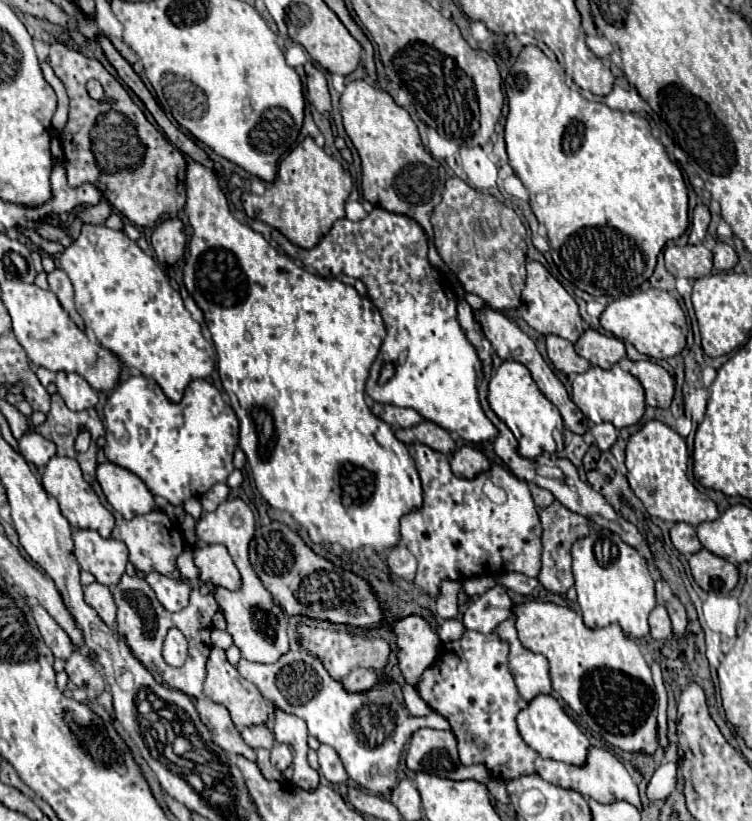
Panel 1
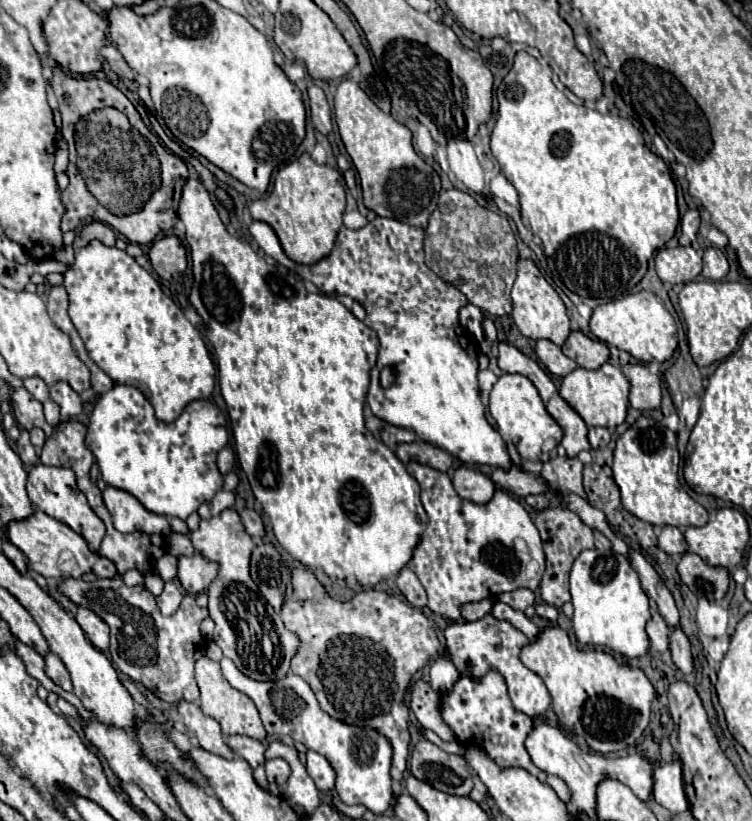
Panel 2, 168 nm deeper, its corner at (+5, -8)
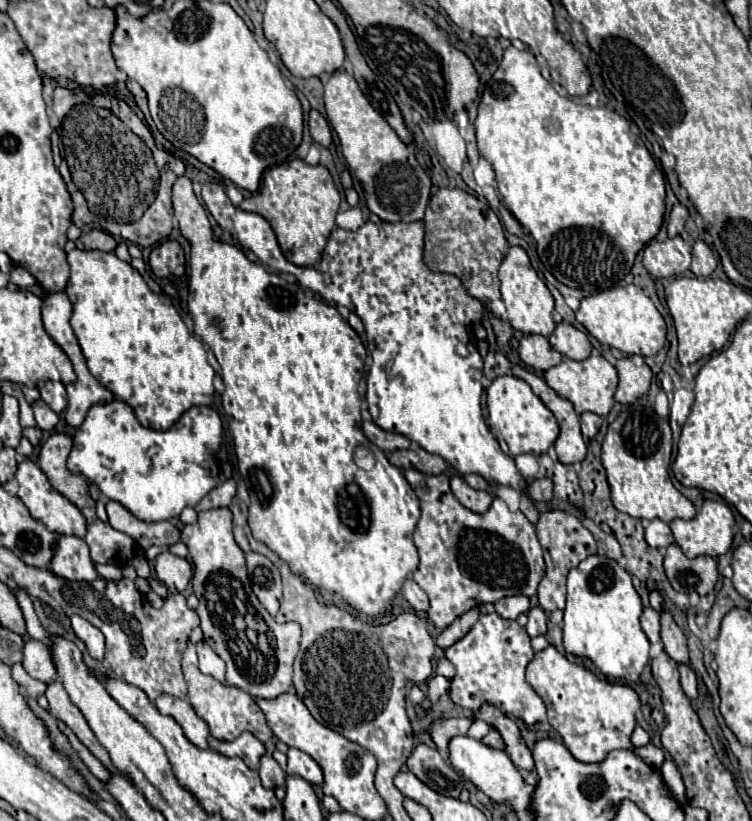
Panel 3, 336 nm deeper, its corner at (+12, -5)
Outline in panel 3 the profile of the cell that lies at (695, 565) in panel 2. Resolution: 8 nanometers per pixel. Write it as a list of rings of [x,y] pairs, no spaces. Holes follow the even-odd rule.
[[[675,543],[667,547],[663,567],[665,567],[667,579],[673,585],[673,589],[681,593],[697,591],[699,595],[707,595],[713,591],[717,577],[719,577],[715,559],[707,555],[687,559],[681,547],[677,547]]]

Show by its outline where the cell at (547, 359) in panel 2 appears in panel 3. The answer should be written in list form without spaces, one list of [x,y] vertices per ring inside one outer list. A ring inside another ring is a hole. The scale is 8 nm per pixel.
[[[525,335],[519,341],[517,351],[521,361],[531,369],[547,371],[549,367],[555,367],[557,363],[561,363],[561,355],[549,345],[547,337],[543,335]]]

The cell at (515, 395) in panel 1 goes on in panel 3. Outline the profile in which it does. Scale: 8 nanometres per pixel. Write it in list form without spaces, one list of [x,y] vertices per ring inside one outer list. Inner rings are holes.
[[[513,375],[497,377],[487,389],[487,423],[495,438],[503,439],[509,447],[511,455],[533,453],[541,455],[555,443],[559,435],[559,423],[555,415],[543,405],[543,401],[531,391],[531,387]]]

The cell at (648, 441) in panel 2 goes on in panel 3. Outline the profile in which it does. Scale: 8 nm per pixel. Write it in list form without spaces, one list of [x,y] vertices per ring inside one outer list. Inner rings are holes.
[[[633,403],[623,409],[613,423],[609,423],[603,439],[601,463],[611,485],[611,501],[619,511],[639,519],[659,517],[665,523],[695,517],[693,503],[683,497],[669,479],[667,469],[671,463],[671,427],[667,419],[653,411],[653,407]]]

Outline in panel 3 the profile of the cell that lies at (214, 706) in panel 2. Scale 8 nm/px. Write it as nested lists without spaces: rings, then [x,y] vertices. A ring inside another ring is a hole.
[[[189,643],[183,659],[181,659],[181,667],[183,667],[183,675],[185,675],[185,681],[189,685],[189,703],[193,705],[195,713],[209,725],[209,733],[215,737],[215,739],[221,739],[221,741],[233,741],[235,737],[239,737],[243,731],[249,731],[253,733],[259,741],[269,741],[273,737],[273,731],[269,729],[267,721],[265,721],[265,715],[263,711],[259,709],[257,701],[237,689],[237,687],[229,687],[229,685],[223,685],[219,681],[215,681],[211,675],[203,675],[197,667],[197,653],[195,653],[195,645]]]

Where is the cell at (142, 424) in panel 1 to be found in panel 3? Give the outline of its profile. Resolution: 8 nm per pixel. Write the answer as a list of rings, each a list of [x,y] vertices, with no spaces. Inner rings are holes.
[[[111,401],[105,405],[93,405],[89,409],[83,425],[73,435],[73,451],[67,467],[73,473],[83,475],[89,483],[95,483],[107,499],[121,503],[137,519],[155,523],[179,517],[185,507],[195,507],[219,483],[215,453],[221,447],[221,437],[223,423],[211,407],[191,407],[171,429],[155,431],[143,427],[127,403]]]

